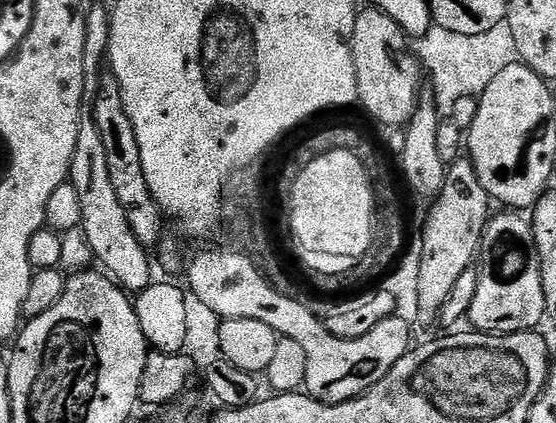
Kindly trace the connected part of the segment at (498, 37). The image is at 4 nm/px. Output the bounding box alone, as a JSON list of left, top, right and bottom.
[415,21,518,117]

